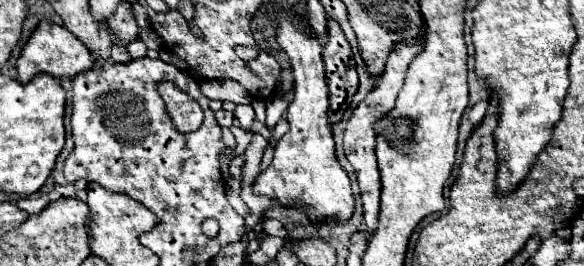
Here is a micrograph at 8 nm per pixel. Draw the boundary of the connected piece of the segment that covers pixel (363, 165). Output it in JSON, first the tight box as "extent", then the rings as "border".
{"extent":[344,40,424,242],"border":[[[420,40],[418,44],[412,44],[412,46],[406,46],[406,44],[396,44],[388,56],[388,62],[386,62],[386,70],[380,78],[380,82],[376,82],[374,90],[368,92],[368,96],[364,98],[364,102],[360,102],[360,106],[354,110],[354,116],[352,120],[348,122],[346,126],[346,132],[344,132],[344,150],[346,150],[346,156],[350,160],[350,164],[356,168],[356,178],[358,178],[358,184],[360,184],[360,190],[362,190],[362,202],[364,202],[364,220],[368,224],[368,232],[358,232],[352,236],[352,242],[354,240],[370,240],[370,236],[374,234],[376,230],[376,224],[378,224],[378,208],[380,208],[380,170],[378,170],[378,162],[376,162],[376,154],[374,154],[374,142],[376,142],[376,130],[374,130],[374,124],[378,120],[382,120],[384,116],[390,114],[390,110],[394,108],[394,102],[396,102],[396,96],[400,92],[400,88],[404,86],[404,74],[412,62],[412,58],[416,58],[416,54],[420,54],[424,50],[424,40]]]}

